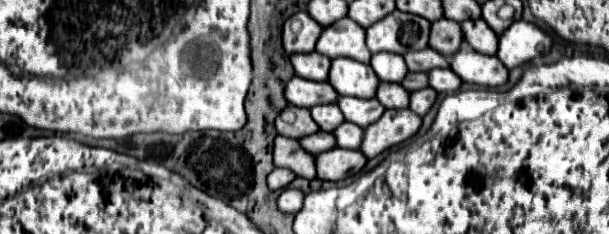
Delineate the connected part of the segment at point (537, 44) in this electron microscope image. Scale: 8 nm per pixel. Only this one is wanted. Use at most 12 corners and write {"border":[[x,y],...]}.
{"border":[[514,21],[496,57],[520,67],[548,53],[552,37],[536,23]]}

